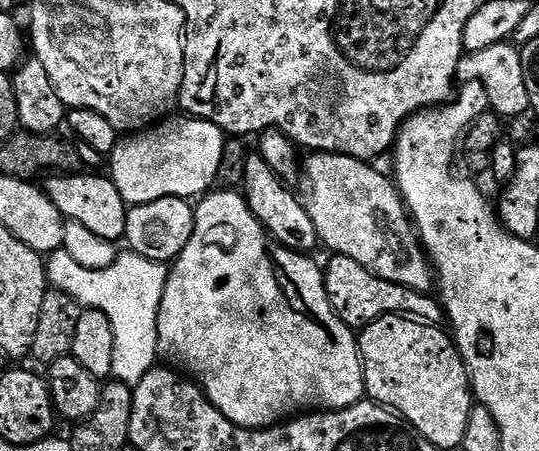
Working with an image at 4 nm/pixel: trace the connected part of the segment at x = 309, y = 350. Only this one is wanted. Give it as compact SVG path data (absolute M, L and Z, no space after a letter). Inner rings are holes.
M216 189L208 193L195 206L195 227L193 236L189 236L189 244L179 253L170 267L165 292L159 309L157 332L159 333L159 354L164 363L170 364L176 371L182 372L186 377L194 380L207 399L233 424L246 430L266 430L278 426L304 412L322 412L325 410L344 410L353 404L364 401L367 389L363 375L363 361L359 355L359 340L356 331L333 312L329 304L327 289L323 283L323 270L306 254L295 254L279 245L265 227L253 216L249 204L238 189Z

